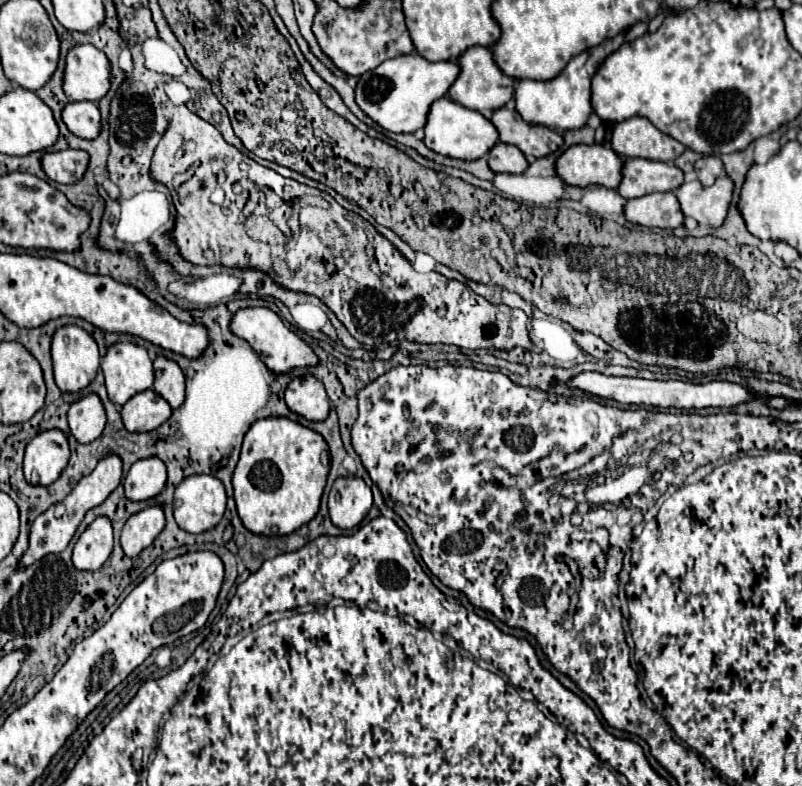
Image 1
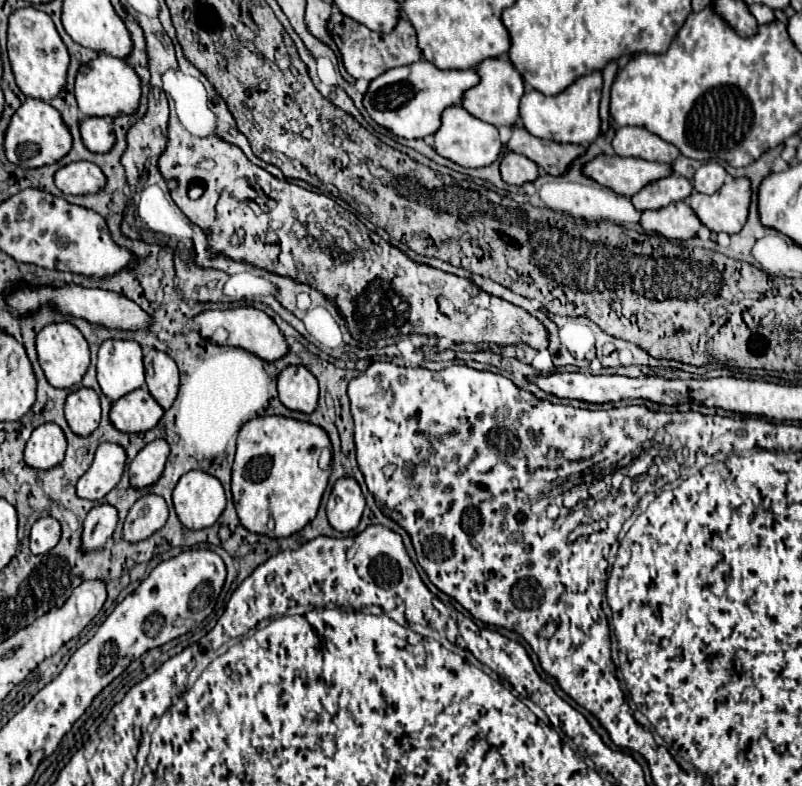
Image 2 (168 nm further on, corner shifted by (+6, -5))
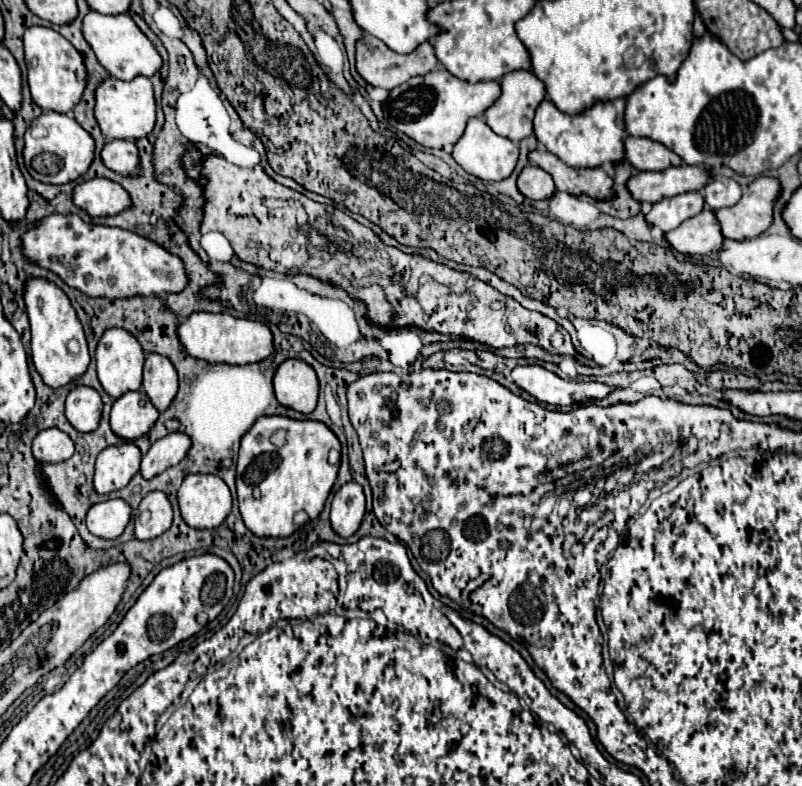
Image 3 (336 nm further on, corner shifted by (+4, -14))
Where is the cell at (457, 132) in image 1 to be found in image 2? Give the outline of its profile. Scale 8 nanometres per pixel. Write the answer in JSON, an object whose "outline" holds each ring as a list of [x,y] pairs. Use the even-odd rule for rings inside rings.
{"outline":[[[452,105],[442,113],[442,125],[434,133],[434,151],[444,159],[450,159],[462,167],[486,167],[494,163],[502,151],[498,129],[476,117],[472,117],[464,107]]]}

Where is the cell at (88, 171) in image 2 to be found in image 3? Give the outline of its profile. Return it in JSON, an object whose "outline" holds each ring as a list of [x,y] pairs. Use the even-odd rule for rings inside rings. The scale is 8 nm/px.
{"outline":[[[94,178],[90,182],[78,184],[74,188],[74,204],[96,216],[116,216],[130,208],[130,194],[116,182],[108,178]]]}

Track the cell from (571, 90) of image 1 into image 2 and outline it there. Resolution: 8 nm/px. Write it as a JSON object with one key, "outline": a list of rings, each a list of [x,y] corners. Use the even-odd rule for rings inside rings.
{"outline":[[[592,71],[590,75],[578,77],[566,91],[546,97],[540,91],[526,91],[520,101],[520,121],[524,123],[526,131],[540,139],[552,139],[558,143],[592,143],[600,135],[600,105],[602,93],[602,73]]]}

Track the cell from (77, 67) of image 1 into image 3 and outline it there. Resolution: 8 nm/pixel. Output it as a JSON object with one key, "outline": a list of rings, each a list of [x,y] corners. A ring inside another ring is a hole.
{"outline":[[[138,76],[128,82],[122,82],[116,78],[104,80],[104,84],[100,84],[96,90],[94,114],[108,142],[118,140],[118,138],[138,140],[138,138],[148,136],[156,124],[156,100],[154,100],[152,82],[146,76]]]}

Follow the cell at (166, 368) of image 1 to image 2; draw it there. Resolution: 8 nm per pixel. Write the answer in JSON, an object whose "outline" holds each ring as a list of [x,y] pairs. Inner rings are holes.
{"outline":[[[150,349],[144,355],[144,369],[148,391],[160,403],[162,409],[170,409],[180,385],[176,363],[166,353]]]}

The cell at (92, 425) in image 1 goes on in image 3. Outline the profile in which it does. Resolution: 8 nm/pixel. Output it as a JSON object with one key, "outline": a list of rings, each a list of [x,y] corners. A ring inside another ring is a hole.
{"outline":[[[76,386],[66,396],[66,418],[78,432],[92,432],[98,428],[102,416],[100,394],[90,386]]]}

